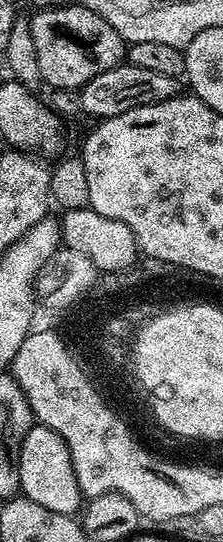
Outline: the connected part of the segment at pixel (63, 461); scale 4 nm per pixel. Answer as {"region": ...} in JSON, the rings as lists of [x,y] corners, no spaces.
{"region":[[[36,423],[28,430],[20,446],[20,456],[16,464],[23,498],[38,501],[42,509],[50,509],[63,515],[75,516],[81,510],[82,496],[74,465],[70,461],[70,449],[66,441],[62,441],[62,437],[54,433],[54,429]]]}

